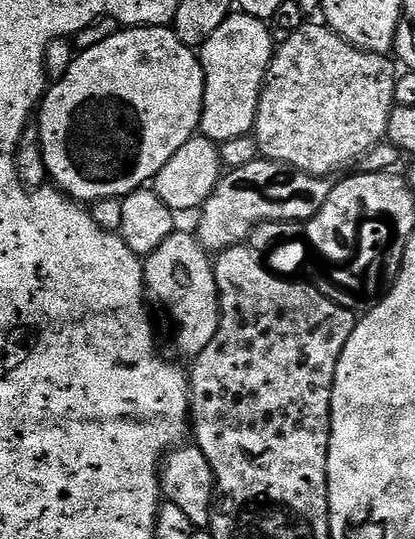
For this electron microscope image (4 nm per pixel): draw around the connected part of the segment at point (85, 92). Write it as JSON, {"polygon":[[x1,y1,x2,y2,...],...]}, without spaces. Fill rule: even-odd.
{"polygon":[[146,25,144,27,121,27,118,33,102,39,98,45,90,47,86,53,81,53,69,65,69,70,62,75,61,81,48,86,47,92,41,99,39,117,41,113,41,157,45,160,45,169,54,186,60,189,67,197,82,203,92,203,103,199,116,197,124,199,136,189,144,189,157,176,159,171,200,130,201,112,203,111,203,95,205,94,205,76,201,66,201,58,190,46,185,45,177,38,172,28,164,25]]}

